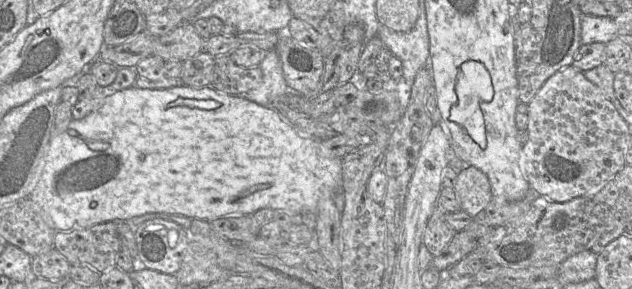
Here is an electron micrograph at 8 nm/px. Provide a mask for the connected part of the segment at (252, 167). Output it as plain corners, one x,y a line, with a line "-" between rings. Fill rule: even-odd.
183,84
165,89
142,89
134,85
108,96
99,109
80,120
71,120
63,131
53,127
45,166
29,199
41,209
42,216
54,230
72,231
109,221
126,221
147,213
177,214
211,222
231,214
250,214
261,208
289,213
316,212
322,196
333,196
342,185
342,159
324,157
319,153
319,140
300,136
280,114
270,106
262,106
239,95
219,92
211,86
194,88

